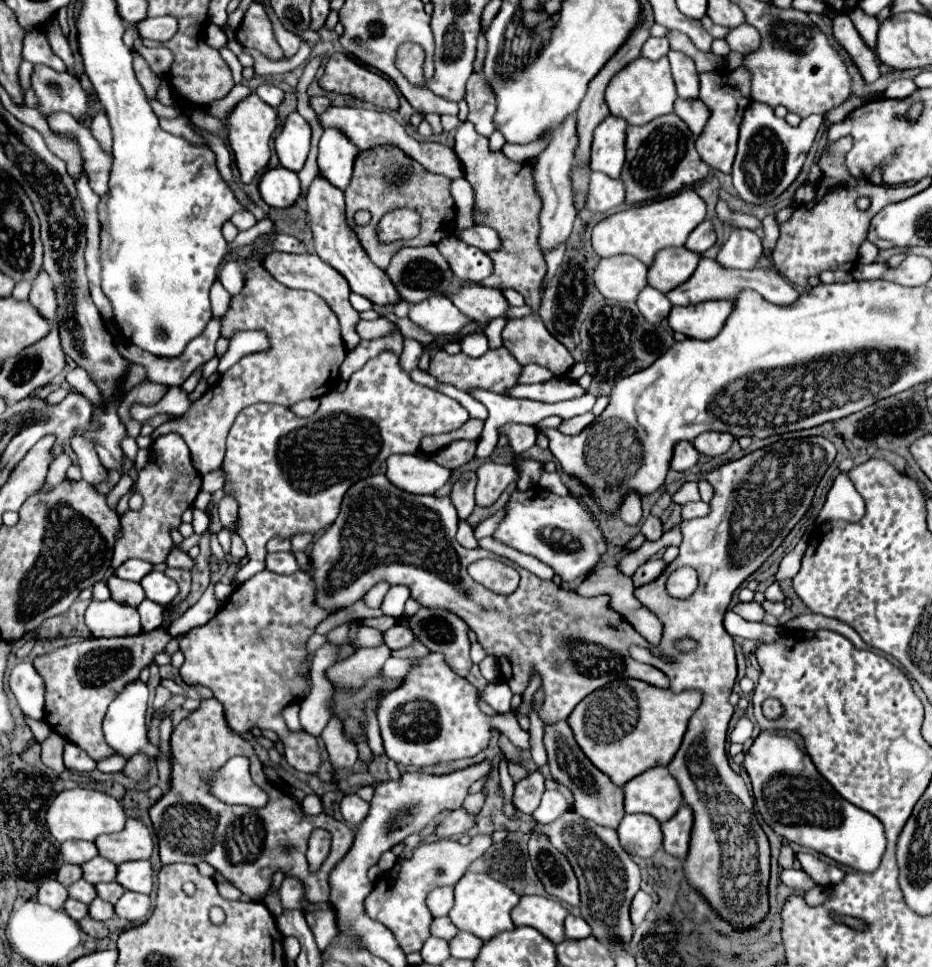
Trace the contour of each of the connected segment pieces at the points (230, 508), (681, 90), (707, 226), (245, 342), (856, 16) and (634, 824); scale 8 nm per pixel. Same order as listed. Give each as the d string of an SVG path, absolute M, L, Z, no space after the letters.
M224 495L220 505L218 505L218 511L220 511L220 521L222 521L222 527L230 527L234 521L236 521L236 515L238 515L238 503L232 495Z
M680 51L668 53L672 65L672 77L678 89L678 97L682 99L698 99L698 73L694 69L694 61Z
M702 221L688 237L686 241L686 247L694 253L704 253L708 251L712 245L716 243L716 231L714 231L714 225L712 221Z
M236 331L236 335L238 337L230 339L230 349L220 357L218 373L224 373L240 357L244 357L248 353L260 353L270 345L266 331Z
M856 7L848 13L857 31L860 31L860 37L864 39L864 43L868 43L868 47L874 49L876 45L876 31L878 31L878 19L866 15L860 7Z
M646 813L626 815L618 827L618 837L624 851L638 857L652 857L662 847L660 823Z

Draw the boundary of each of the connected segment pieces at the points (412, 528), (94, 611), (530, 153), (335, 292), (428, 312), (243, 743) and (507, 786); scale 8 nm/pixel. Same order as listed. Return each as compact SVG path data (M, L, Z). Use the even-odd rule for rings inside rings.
M372 475L364 481L358 481L350 487L350 491L344 495L342 511L338 519L332 523L332 527L326 529L326 533L312 545L310 551L310 569L308 575L316 583L316 603L324 607L328 613L334 613L338 609L350 607L356 601L360 601L370 587L374 587L378 581L388 581L390 585L408 585L412 591L412 597L420 601L426 607L432 609L446 609L454 615L460 615L460 619L466 621L468 627L472 627L478 635L478 643L486 649L486 655L496 657L500 665L500 673L510 685L512 693L522 695L532 679L532 673L538 673L544 691L544 701L540 705L532 705L542 723L558 723L568 719L572 709L594 689L614 681L614 679L642 679L656 687L668 687L668 677L652 667L638 663L630 657L628 647L630 645L648 645L646 639L634 631L634 627L614 609L610 609L610 597L598 595L584 599L576 595L574 591L566 591L562 587L556 587L552 581L542 581L530 571L524 571L516 563L500 557L506 565L514 567L520 573L520 585L510 595L498 595L480 583L476 583L468 575L468 565L472 561L490 557L498 559L496 553L486 551L482 547L476 549L464 549L454 539L456 527L450 527L450 521L446 523L442 517L458 517L456 507L452 507L450 495L436 497L436 495L412 495L406 491L400 491L396 485L388 481L386 475Z
M92 601L86 609L86 625L94 637L122 637L142 633L140 615L134 607L108 601Z
M544 135L544 139L538 139L536 143L526 143L526 145L520 145L520 143L506 143L501 151L506 157L510 157L510 160L522 162L524 159L538 157L538 153L544 151L544 147L548 145L548 139L550 139L550 135Z
M270 253L266 259L264 259L264 265L268 265L268 271L270 275L280 281L282 285L290 287L290 289L308 289L308 291L314 291L316 295L320 295L328 305L330 309L338 315L340 319L340 325L342 325L342 339L346 343L346 349L352 351L358 343L360 343L360 337L356 335L356 323L360 321L358 317L358 311L350 305L348 301L348 295L350 295L350 287L346 283L346 279L334 269L334 267L328 267L318 255L310 255L310 253Z
M444 295L410 305L408 319L430 335L458 333L466 323L470 323L470 319L464 317L460 309Z
M218 699L202 701L200 709L178 723L170 737L170 751L174 757L172 787L158 803L150 807L150 819L158 837L160 859L164 865L178 861L196 865L200 861L206 861L220 875L224 875L224 879L228 879L234 887L238 887L254 901L262 901L262 897L270 889L272 875L276 871L282 871L284 875L300 879L308 903L328 901L328 873L348 853L354 841L352 829L326 813L320 813L316 817L304 815L300 811L300 803L264 775L262 763L256 757L252 743L246 741L242 735L236 735L228 727L228 723L224 723L224 707ZM234 755L246 755L250 759L254 783L262 787L270 797L266 807L236 807L222 803L210 793L206 779ZM314 829L326 829L332 837L330 853L318 873L310 871L306 861L308 839Z
M503 756L499 762L500 785L504 795L504 813L508 817L514 815L514 807L512 807L512 796L514 791L514 781L508 771L508 760Z

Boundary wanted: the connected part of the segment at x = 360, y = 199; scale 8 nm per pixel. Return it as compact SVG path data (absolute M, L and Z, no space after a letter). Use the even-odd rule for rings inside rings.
M382 145L382 147L362 151L356 157L354 177L344 191L344 195L346 195L346 219L348 219L348 225L356 231L364 251L368 253L368 257L372 259L374 265L378 265L380 269L386 269L392 255L396 255L396 251L400 251L402 247L436 245L440 239L454 235L456 205L454 205L454 199L452 199L452 193L450 193L450 183L452 183L452 179L428 173L424 167L420 167L420 163L416 163L414 159L404 155L398 147ZM396 207L418 209L418 213L422 215L420 235L410 239L410 241L380 243L378 237L376 237L376 225L386 211L392 211ZM358 209L366 209L372 215L372 221L366 227L360 227L360 225L354 223L354 213Z

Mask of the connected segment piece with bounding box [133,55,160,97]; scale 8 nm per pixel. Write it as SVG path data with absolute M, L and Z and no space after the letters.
M140 55L133 57L133 68L140 85L142 85L144 91L146 91L146 95L148 95L148 97L154 97L154 95L156 95L156 89L158 89L158 85L160 85L160 77L156 77L156 75L150 71L150 67L146 65L146 61L144 61L144 58L140 57Z

